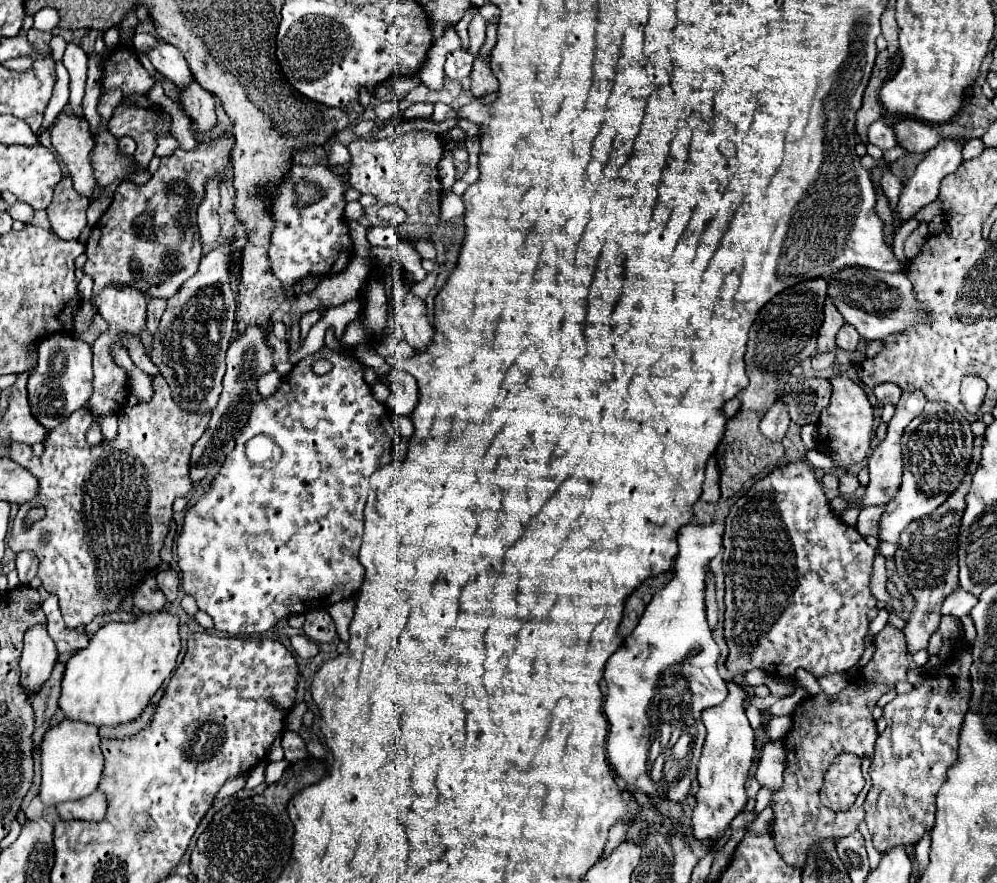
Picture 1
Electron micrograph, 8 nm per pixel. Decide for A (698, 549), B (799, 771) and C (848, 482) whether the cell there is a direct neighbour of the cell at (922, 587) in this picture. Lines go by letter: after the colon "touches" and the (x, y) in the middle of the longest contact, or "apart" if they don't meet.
A: apart
B: touches (905, 641)
C: apart

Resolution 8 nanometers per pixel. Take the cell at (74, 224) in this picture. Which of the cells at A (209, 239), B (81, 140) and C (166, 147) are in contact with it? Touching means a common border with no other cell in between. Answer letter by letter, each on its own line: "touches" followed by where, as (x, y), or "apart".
A: apart
B: touches (76, 190)
C: apart

